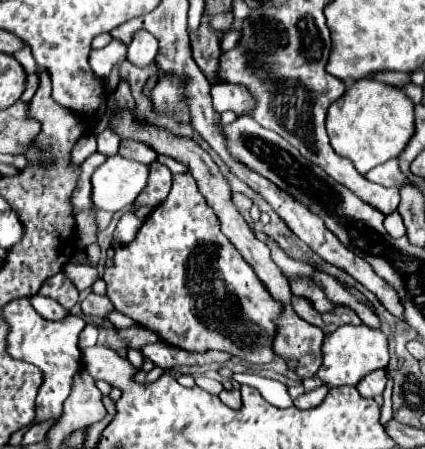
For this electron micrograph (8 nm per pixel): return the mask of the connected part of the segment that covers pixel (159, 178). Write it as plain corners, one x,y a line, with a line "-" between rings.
157,161
151,163
149,169
151,171
149,171
147,187
137,197
137,203
139,205
153,205
153,207
157,207
169,195
169,189
171,189
171,171
165,165
157,163

